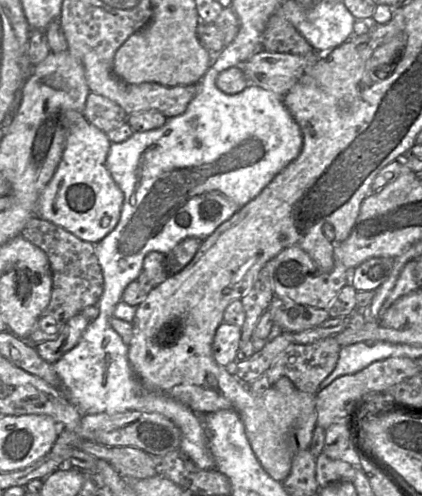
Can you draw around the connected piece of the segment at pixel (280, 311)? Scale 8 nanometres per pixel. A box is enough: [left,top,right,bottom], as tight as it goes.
[266,297,330,334]

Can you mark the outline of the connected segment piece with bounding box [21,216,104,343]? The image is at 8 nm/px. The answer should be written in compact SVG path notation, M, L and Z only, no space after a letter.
M38 216L28 220L21 236L46 253L52 272L50 302L35 322L29 340L33 343L54 340L71 317L87 306L98 305L102 296L104 277L95 254L95 244L81 240L64 228Z

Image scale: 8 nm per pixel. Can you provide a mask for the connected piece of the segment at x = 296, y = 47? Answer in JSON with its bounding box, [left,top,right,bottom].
[261,13,313,55]

